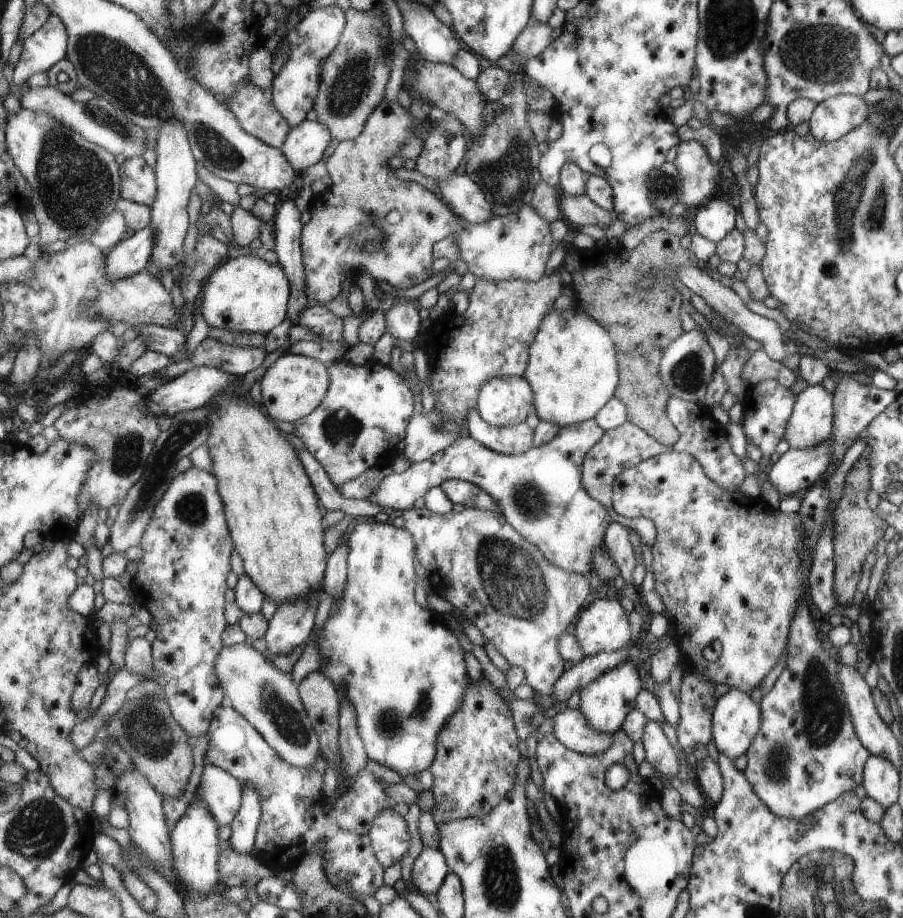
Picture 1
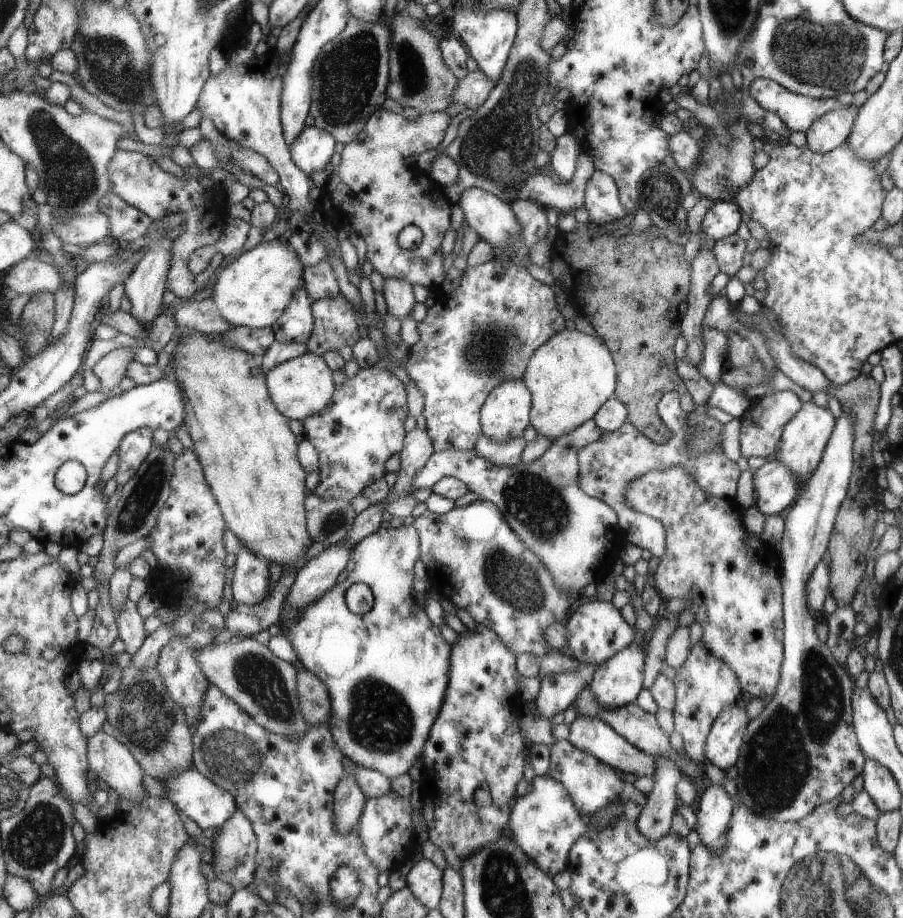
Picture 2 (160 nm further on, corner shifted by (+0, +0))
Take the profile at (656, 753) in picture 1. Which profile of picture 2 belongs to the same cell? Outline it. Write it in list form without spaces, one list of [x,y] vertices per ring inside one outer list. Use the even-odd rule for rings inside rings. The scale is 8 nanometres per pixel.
[[[657,756],[654,760],[653,787],[637,821],[639,832],[649,840],[663,838],[671,831],[671,816],[677,808],[675,786],[683,776],[669,758]]]

